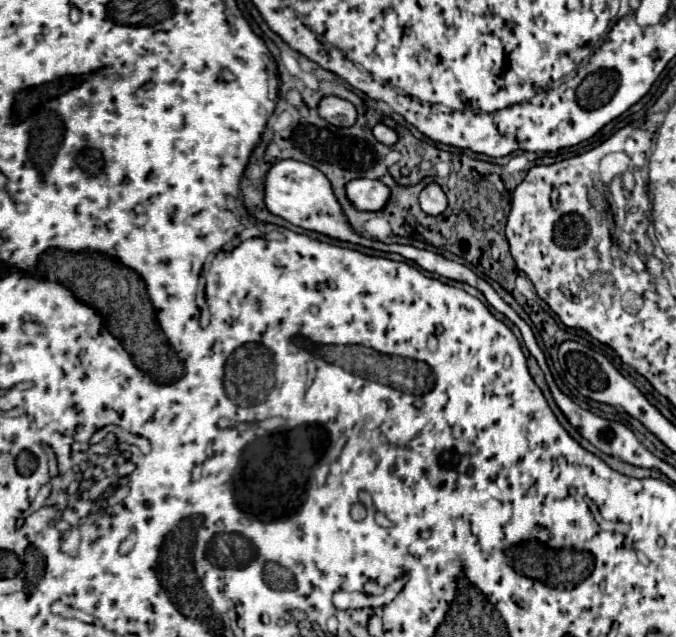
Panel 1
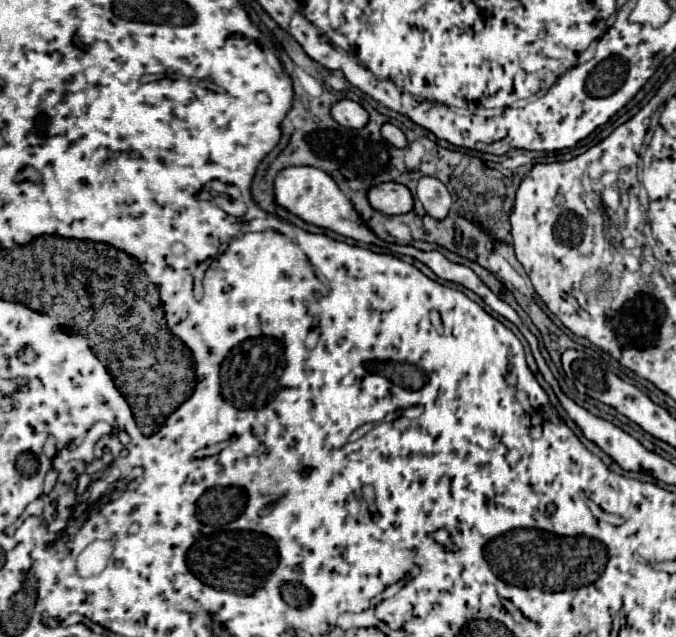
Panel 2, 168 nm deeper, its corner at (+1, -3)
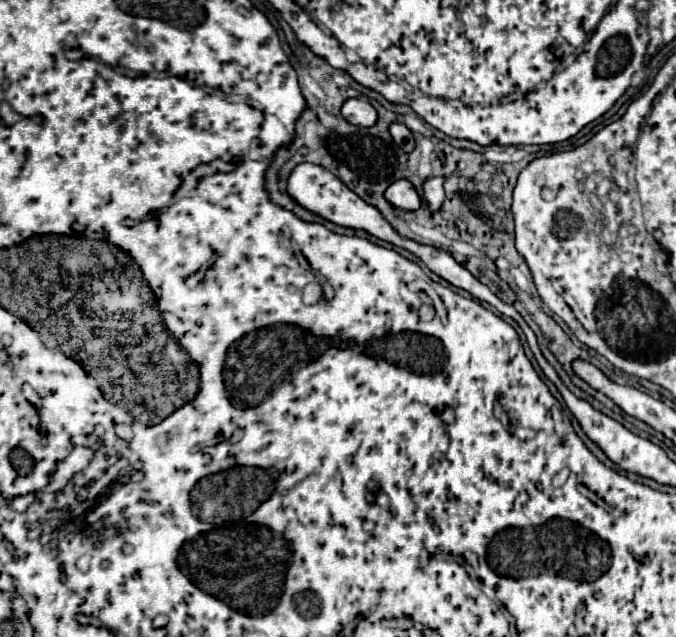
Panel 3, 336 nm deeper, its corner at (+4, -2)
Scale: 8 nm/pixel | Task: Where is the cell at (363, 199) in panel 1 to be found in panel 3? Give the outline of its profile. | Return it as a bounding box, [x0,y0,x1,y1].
[384,180,420,210]

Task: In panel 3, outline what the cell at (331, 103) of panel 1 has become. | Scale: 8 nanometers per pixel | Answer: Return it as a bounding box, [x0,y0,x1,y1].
[342,98,378,126]

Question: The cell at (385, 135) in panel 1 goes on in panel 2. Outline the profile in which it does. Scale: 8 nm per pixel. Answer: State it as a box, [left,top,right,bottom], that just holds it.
[383,123,407,147]

